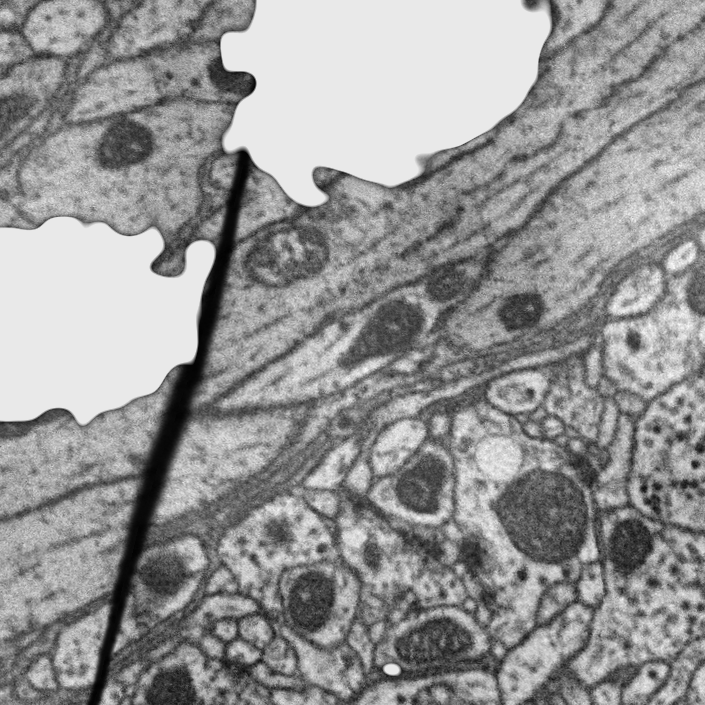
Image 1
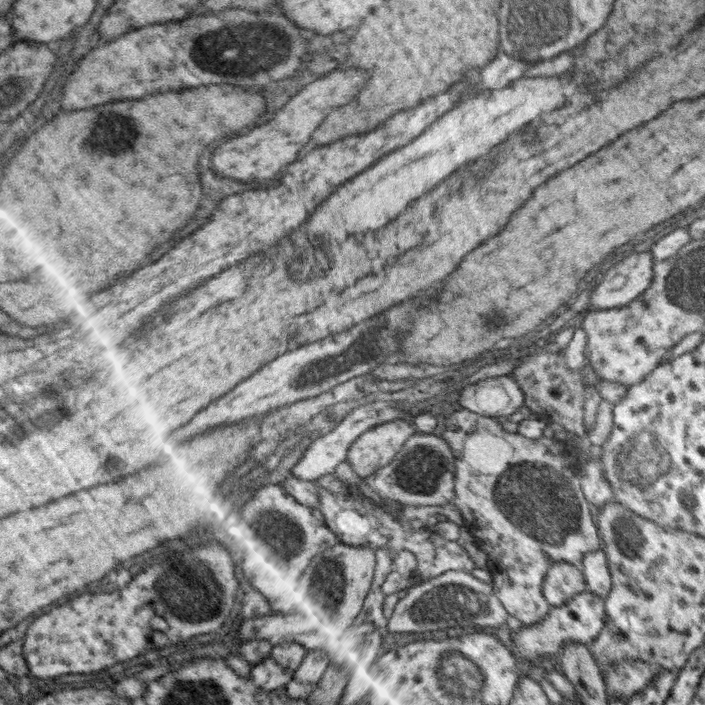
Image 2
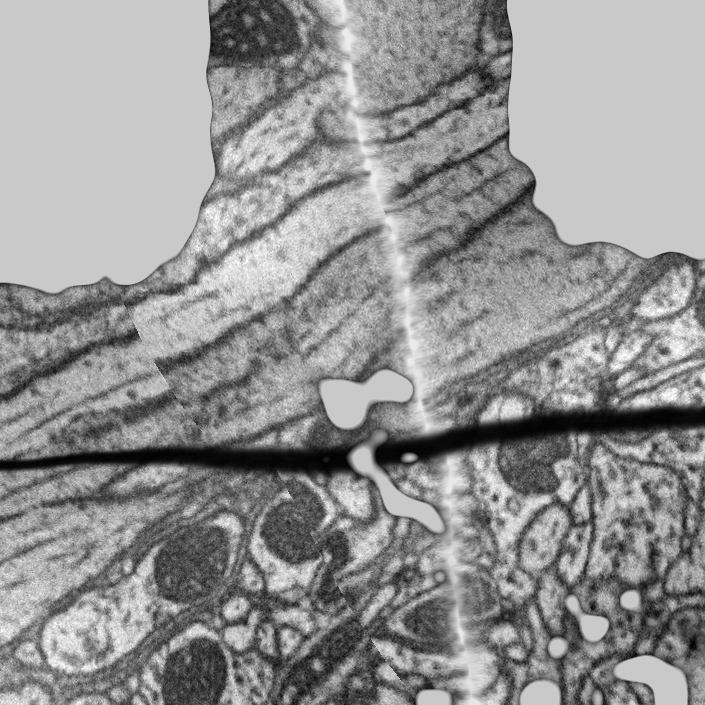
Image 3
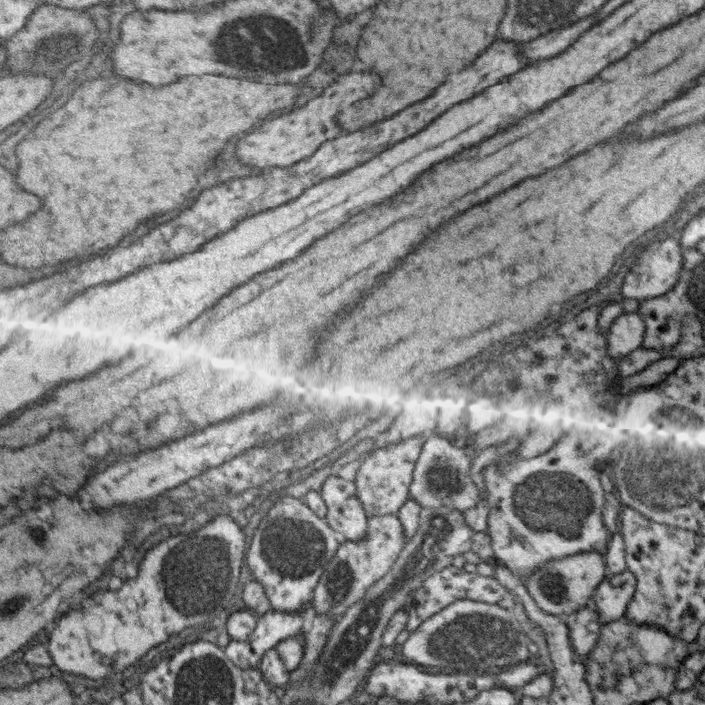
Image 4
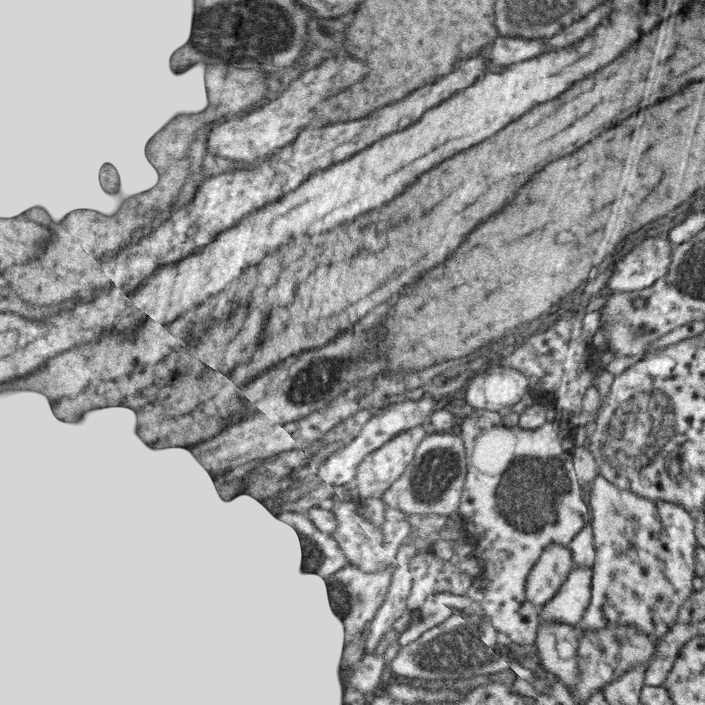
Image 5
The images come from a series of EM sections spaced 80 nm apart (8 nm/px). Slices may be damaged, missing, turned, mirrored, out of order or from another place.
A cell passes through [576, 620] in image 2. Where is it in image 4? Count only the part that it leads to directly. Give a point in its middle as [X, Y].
[610, 600]

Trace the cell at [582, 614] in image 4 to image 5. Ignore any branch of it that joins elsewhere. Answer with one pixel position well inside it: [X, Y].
[556, 642]

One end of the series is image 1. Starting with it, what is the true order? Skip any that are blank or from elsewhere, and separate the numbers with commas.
1, 2, 5, 3, 4

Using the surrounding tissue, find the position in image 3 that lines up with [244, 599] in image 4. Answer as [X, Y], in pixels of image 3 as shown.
[240, 579]

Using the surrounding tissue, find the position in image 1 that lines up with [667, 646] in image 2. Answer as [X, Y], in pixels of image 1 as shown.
[655, 643]

